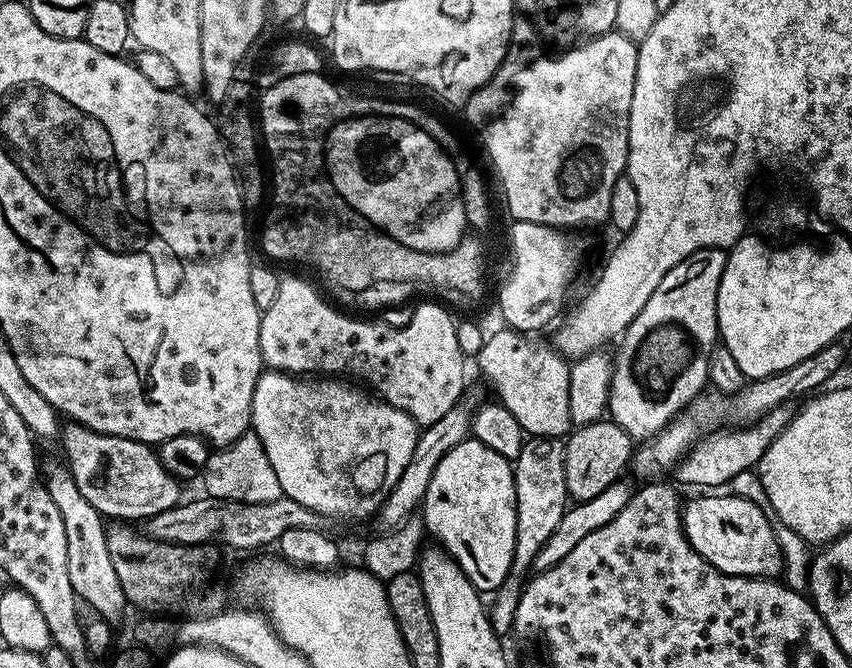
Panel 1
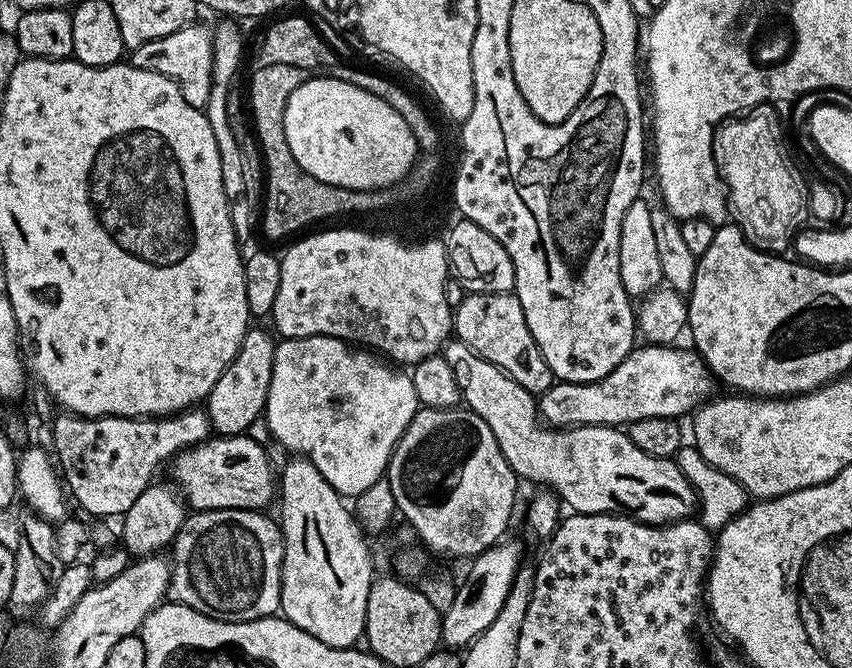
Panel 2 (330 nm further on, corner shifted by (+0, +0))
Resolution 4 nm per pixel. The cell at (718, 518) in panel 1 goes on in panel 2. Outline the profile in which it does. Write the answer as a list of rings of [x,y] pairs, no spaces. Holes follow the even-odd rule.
[[[452,338],[444,345],[442,355],[460,387],[460,395],[469,412],[478,414],[498,442],[498,450],[506,458],[513,472],[521,481],[533,480],[545,489],[551,490],[565,505],[576,514],[602,514],[630,516],[643,524],[673,524],[687,520],[697,511],[696,491],[690,486],[686,474],[676,465],[675,459],[658,458],[638,450],[630,442],[627,431],[606,424],[581,424],[579,428],[553,428],[545,426],[538,415],[538,400],[514,378],[507,376],[502,369],[478,358],[470,346]]]

